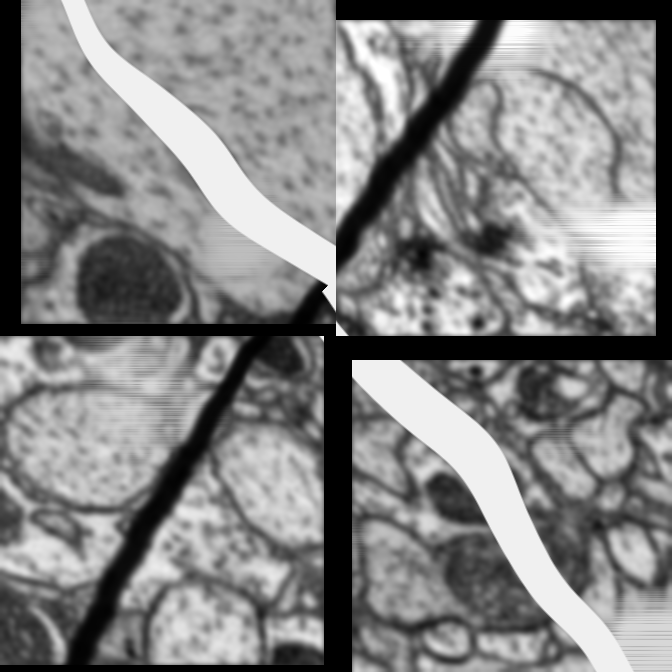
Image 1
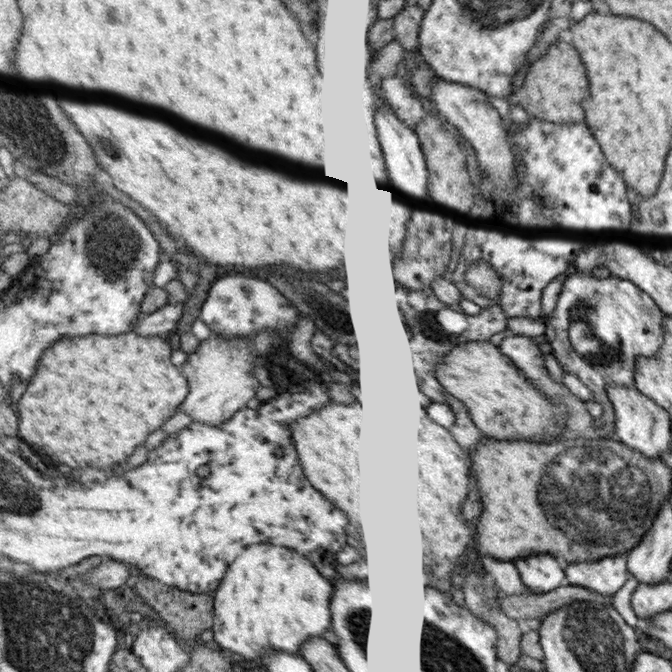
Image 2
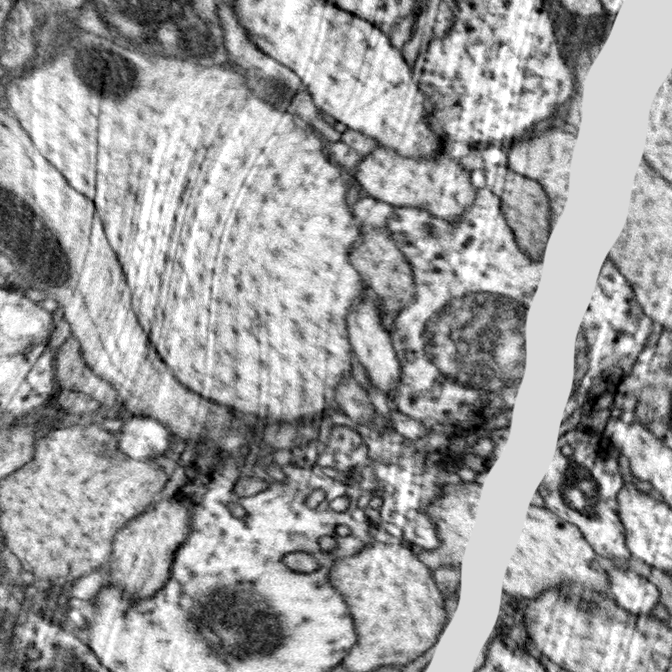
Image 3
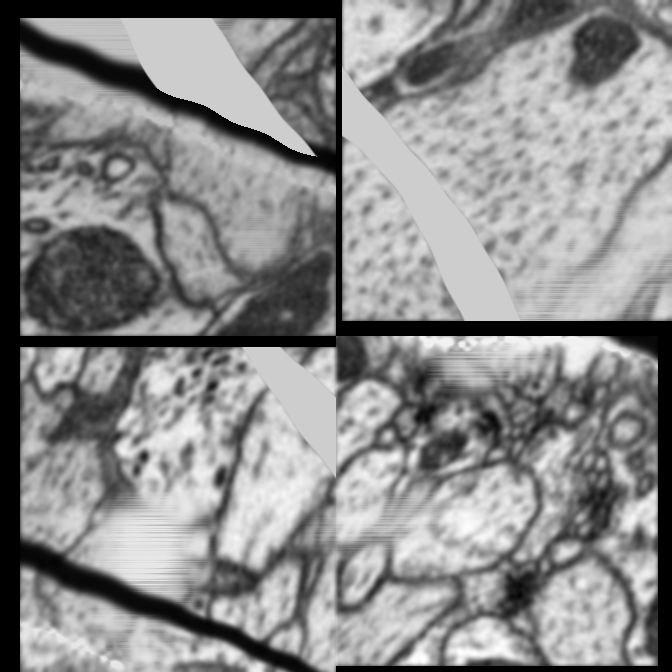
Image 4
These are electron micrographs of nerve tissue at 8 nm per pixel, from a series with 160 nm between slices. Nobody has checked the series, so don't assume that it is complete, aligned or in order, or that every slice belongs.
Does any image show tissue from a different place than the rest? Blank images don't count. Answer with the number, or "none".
none

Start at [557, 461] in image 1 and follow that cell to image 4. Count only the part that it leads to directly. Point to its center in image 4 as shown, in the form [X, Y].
[363, 571]

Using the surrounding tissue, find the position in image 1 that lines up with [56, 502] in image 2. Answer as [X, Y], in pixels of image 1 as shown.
[26, 532]

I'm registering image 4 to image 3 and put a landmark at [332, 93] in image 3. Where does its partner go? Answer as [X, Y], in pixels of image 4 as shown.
[376, 60]

